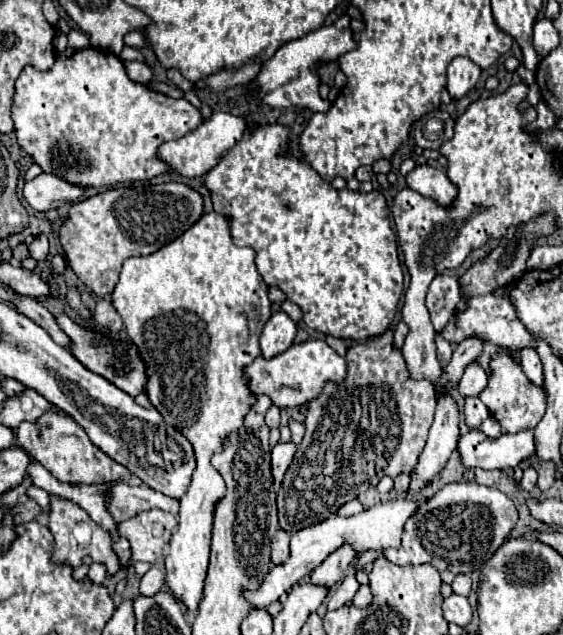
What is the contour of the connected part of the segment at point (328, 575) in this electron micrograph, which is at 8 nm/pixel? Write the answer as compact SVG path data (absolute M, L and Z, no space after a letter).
M340 547L338 551L334 551L334 555L330 555L322 565L318 565L310 573L310 583L326 589L334 589L336 583L344 579L344 569L352 563L354 557L356 553L350 551L350 547Z

